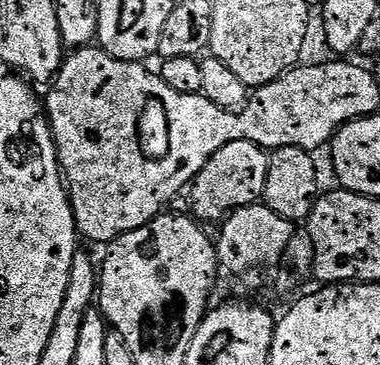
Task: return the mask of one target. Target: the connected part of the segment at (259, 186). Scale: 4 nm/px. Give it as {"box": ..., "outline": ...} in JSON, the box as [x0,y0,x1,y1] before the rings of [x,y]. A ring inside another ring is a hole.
{"box":[189,139,271,221],"outline":[[[242,139],[225,145],[201,169],[201,173],[191,184],[189,196],[195,206],[193,215],[196,220],[216,219],[222,221],[238,207],[248,207],[260,202],[265,193],[265,185],[269,181],[269,165],[271,155],[255,143]]]}

